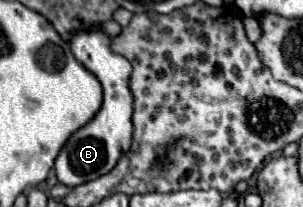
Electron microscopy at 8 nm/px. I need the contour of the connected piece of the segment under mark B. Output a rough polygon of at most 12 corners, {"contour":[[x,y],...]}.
{"contour":[[78,30],[68,44],[104,90],[96,116],[54,162],[74,188],[130,150],[130,62],[110,38]]}

